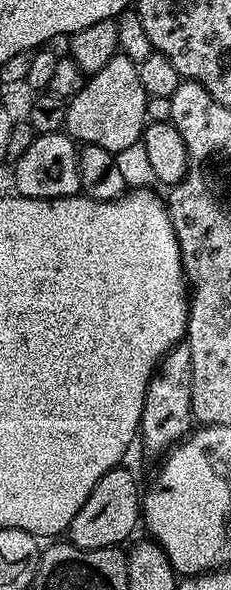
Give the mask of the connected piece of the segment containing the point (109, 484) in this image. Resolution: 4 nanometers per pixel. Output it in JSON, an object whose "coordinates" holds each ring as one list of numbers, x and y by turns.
{"coordinates":[[117,468,106,472,106,476,102,476,102,480,94,484,94,492,90,492,86,504,78,508,78,516,74,516,66,531,67,541,73,546,83,550,120,546,133,537,131,534,135,532,136,525,141,525,142,486,136,483,136,478,130,471,124,469]]}

